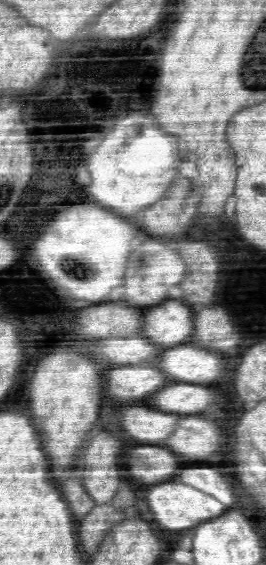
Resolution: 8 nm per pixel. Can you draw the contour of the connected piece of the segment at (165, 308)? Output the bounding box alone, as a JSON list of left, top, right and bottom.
[140,299,194,347]

